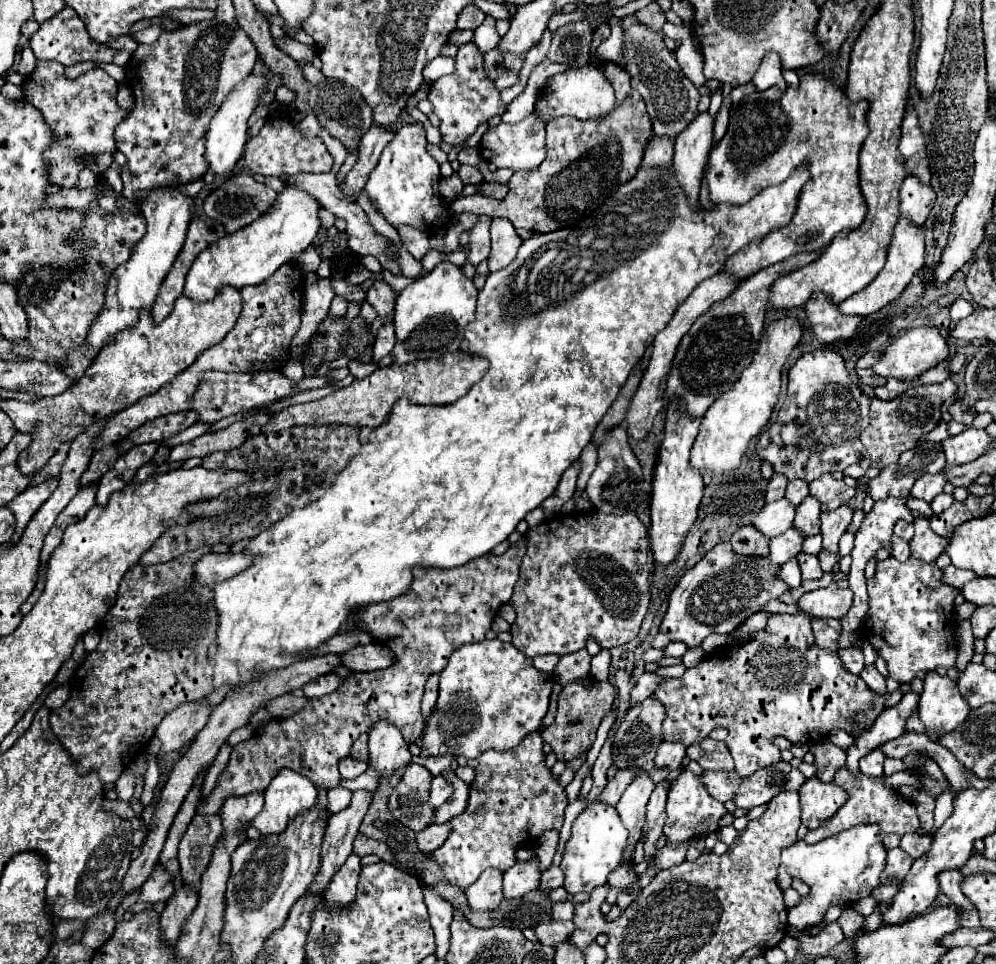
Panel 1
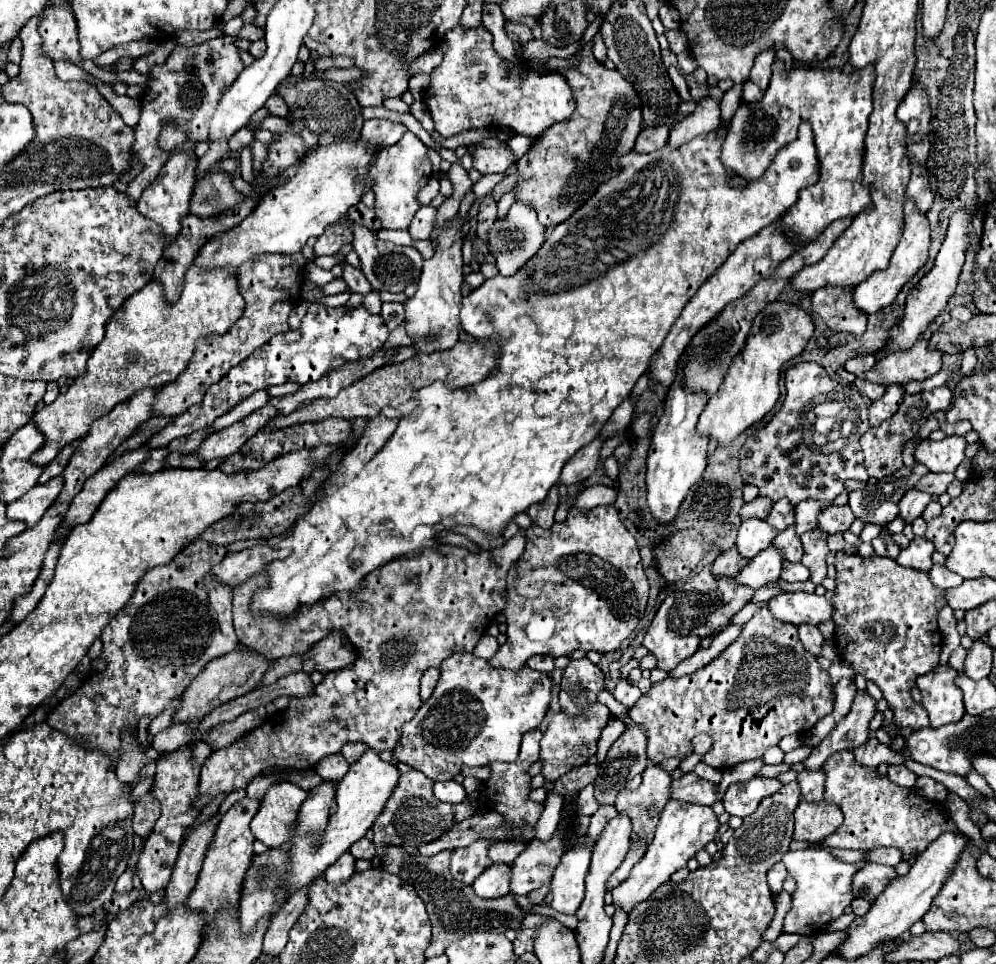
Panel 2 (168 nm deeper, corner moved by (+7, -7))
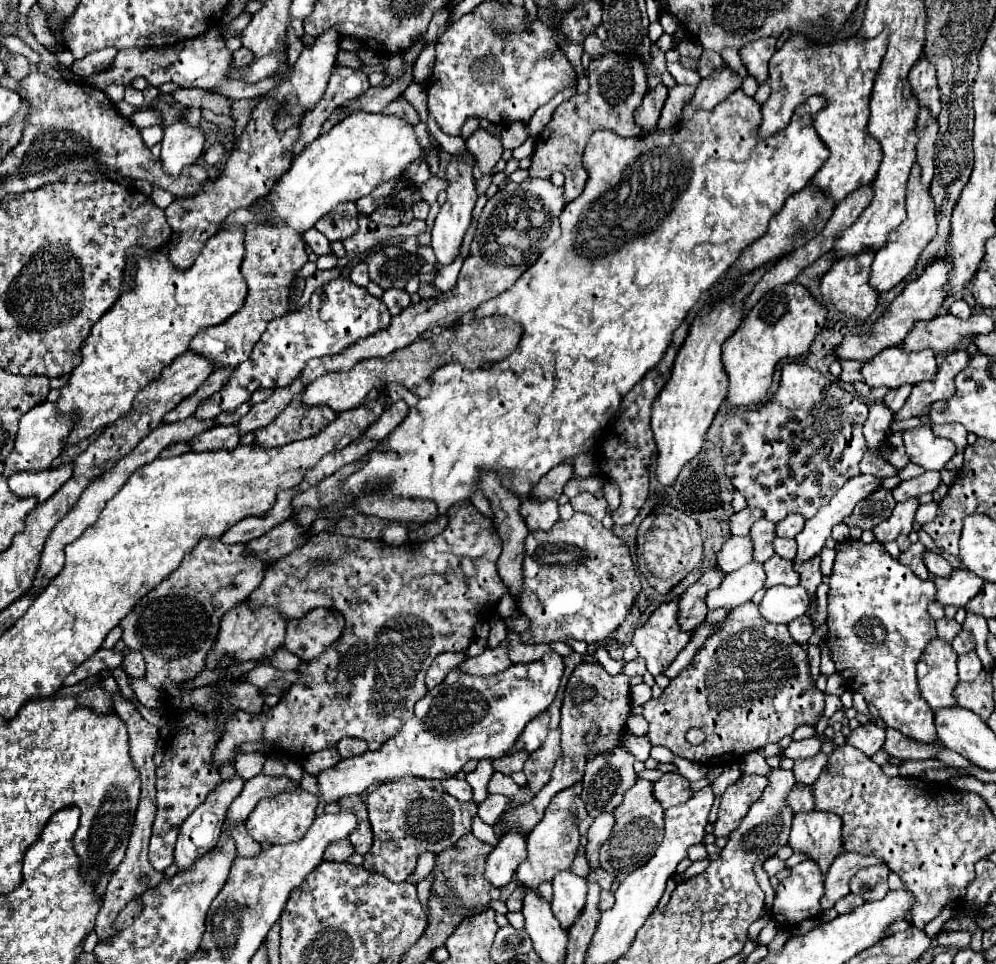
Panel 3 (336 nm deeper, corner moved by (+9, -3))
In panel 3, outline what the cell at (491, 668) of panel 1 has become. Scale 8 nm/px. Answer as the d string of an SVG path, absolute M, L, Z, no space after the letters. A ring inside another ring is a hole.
M555 652L537 662L513 664L493 676L469 676L459 668L447 672L441 684L427 692L415 704L415 716L389 738L379 750L357 758L341 760L337 766L317 776L319 796L325 804L337 798L363 794L375 782L389 782L403 776L451 778L469 760L495 760L509 754L527 722L545 712L559 688L563 676L563 658Z

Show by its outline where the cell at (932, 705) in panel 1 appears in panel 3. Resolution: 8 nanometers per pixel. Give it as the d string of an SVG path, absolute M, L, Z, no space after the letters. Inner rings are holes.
M935 638L929 642L917 664L917 684L921 696L933 712L939 708L953 708L957 706L953 696L957 682L957 654L951 644Z

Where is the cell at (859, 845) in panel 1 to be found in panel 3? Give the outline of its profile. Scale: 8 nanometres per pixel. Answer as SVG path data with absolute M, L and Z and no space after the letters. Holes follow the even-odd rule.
M811 860L791 868L789 878L779 882L773 902L773 918L781 928L797 928L807 918L821 916L821 896L825 894L825 874Z

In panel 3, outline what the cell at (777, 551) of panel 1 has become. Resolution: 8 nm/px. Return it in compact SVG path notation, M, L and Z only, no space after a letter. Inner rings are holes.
M751 560L741 570L735 570L733 574L727 574L719 588L711 590L707 594L707 608L737 608L753 598L757 590L761 590L765 584L765 570L763 564L757 560Z

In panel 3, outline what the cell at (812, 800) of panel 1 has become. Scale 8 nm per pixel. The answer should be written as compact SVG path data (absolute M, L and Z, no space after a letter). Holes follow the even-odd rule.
M801 812L793 816L789 846L795 852L807 852L823 872L831 866L835 856L843 852L841 818L833 812Z

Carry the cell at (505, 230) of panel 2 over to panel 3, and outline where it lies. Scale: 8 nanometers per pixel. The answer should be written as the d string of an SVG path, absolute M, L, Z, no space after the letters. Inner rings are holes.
M527 178L521 184L507 182L497 192L497 196L487 200L487 204L485 204L485 208L481 212L479 224L477 224L477 234L475 234L475 238L471 242L471 254L467 256L467 260L465 260L465 264L461 268L461 274L459 274L459 282L451 292L439 294L437 298L431 298L431 300L423 300L417 306L405 308L401 314L391 318L391 324L389 324L387 330L381 330L381 332L377 332L377 334L373 334L373 336L349 346L349 350L345 350L341 354L309 360L305 370L303 370L307 374L301 374L289 386L273 390L273 394L267 400L259 402L259 404L253 404L249 414L245 414L235 424L239 434L245 436L247 432L253 432L253 430L263 428L269 422L273 422L275 416L279 416L279 412L297 394L301 394L309 382L317 380L319 376L329 374L329 372L347 372L357 362L367 360L367 358L385 358L385 356L393 354L397 348L405 348L405 346L413 344L425 330L433 330L437 326L441 326L441 328L451 326L455 320L465 316L469 310L473 310L481 302L485 302L489 298L495 298L497 294L501 294L507 288L511 288L515 284L515 280L529 266L533 266L533 262L539 258L539 254L545 248L549 248L561 236L559 214L563 210L563 204L565 204L563 202L563 190L555 188L551 184L551 180Z

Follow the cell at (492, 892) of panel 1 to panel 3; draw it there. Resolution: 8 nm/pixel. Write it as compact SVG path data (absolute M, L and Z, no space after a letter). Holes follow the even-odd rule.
M509 830L505 836L501 836L499 844L493 848L493 852L487 858L485 880L495 888L507 886L517 866L525 858L527 858L525 836L521 836L517 830Z

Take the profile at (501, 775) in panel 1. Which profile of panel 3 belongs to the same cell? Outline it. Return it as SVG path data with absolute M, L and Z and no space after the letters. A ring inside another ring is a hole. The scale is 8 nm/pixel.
M543 712L543 714L539 714L537 718L533 718L533 720L525 726L525 730L523 730L523 734L521 734L523 750L525 750L527 754L531 754L531 752L535 752L537 748L541 748L541 744L543 744L545 738L547 738L547 732L549 732L549 712Z

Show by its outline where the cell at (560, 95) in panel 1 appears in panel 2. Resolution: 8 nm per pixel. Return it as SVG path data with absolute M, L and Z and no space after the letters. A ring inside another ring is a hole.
M455 26L445 34L441 50L443 62L431 72L425 104L431 110L435 130L443 138L487 126L539 136L575 110L571 86L559 72L535 72L501 58L493 48L493 36L483 26L469 30Z

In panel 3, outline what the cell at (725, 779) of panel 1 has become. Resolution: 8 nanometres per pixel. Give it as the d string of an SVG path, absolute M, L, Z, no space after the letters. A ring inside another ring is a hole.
M663 774L653 784L653 794L661 802L663 808L683 804L693 796L693 790L689 786L689 780L681 774Z

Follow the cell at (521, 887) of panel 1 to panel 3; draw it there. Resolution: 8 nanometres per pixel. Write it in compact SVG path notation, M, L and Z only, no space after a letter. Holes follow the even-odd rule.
M581 784L577 786L571 786L569 790L563 790L561 794L555 794L551 804L549 804L549 810L545 810L545 816L543 820L535 826L535 830L527 836L527 860L523 860L515 872L515 878L521 886L525 888L537 888L541 882L551 882L553 876L561 870L567 870L571 866L571 862L575 860L577 856L577 848L579 848L579 830L577 830L577 824L581 822L581 814L587 814L585 810L585 804L581 802Z

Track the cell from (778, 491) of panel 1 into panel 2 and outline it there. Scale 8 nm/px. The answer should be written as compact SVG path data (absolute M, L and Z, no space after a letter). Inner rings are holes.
M755 498L753 502L745 504L741 508L741 518L747 520L747 518L767 518L769 512L771 512L771 502L767 502L767 498Z

